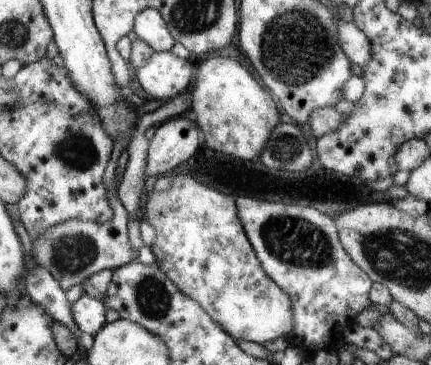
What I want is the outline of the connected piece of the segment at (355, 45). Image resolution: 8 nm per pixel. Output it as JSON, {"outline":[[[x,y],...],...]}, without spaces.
{"outline":[[[341,20],[337,24],[337,42],[353,64],[361,68],[369,64],[369,58],[371,58],[369,38],[366,38],[365,33],[359,30],[353,22]]]}

